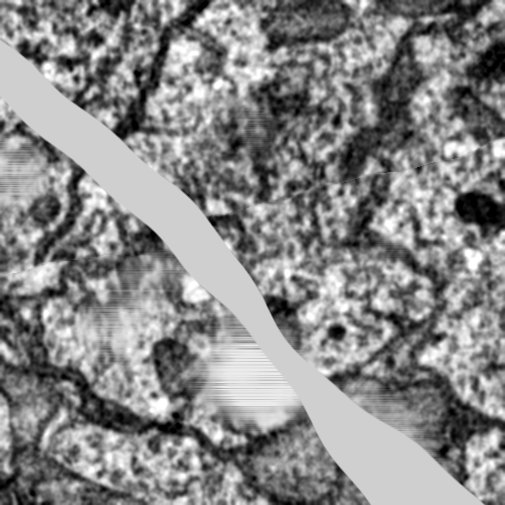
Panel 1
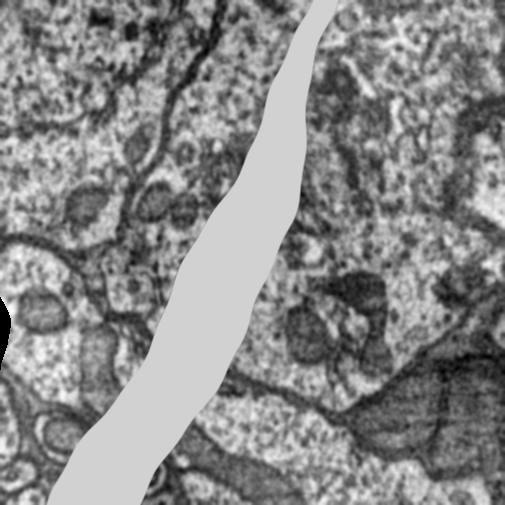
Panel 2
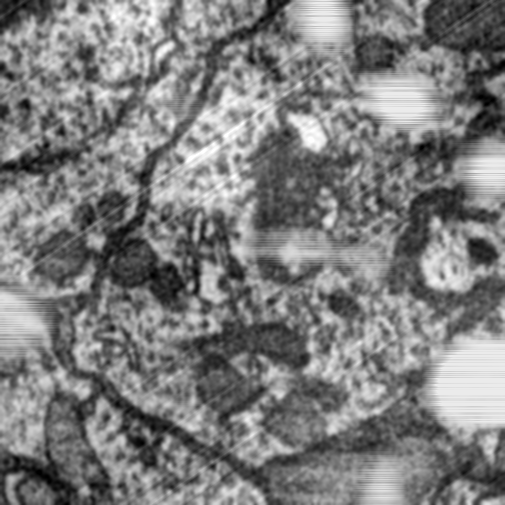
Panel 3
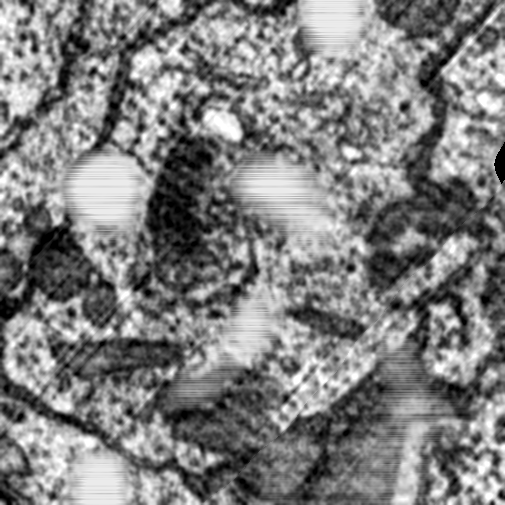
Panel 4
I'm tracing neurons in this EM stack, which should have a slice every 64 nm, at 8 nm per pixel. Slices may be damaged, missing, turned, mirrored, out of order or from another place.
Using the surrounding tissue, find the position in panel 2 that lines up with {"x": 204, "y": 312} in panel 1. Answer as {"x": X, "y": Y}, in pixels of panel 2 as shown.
{"x": 324, "y": 271}

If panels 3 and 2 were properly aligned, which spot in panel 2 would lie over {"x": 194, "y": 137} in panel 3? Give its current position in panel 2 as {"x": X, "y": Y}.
{"x": 207, "y": 72}

